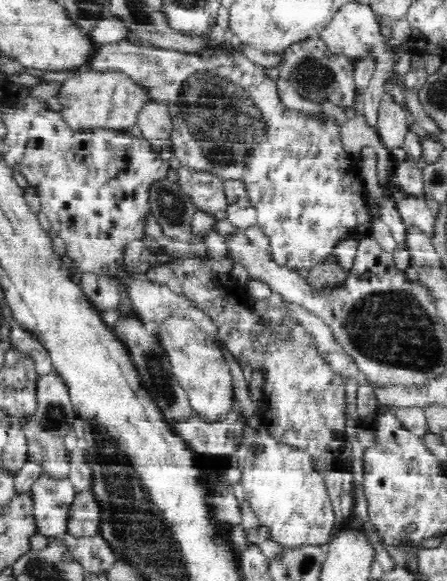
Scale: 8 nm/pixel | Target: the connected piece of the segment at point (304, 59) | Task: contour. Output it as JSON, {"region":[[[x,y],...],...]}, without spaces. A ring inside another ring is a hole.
{"region":[[[320,34],[284,48],[280,52],[280,62],[276,64],[276,70],[280,78],[289,82],[304,100],[312,100],[320,105],[322,102],[330,102],[338,106],[342,113],[354,108],[355,62],[347,56],[330,52]]]}

